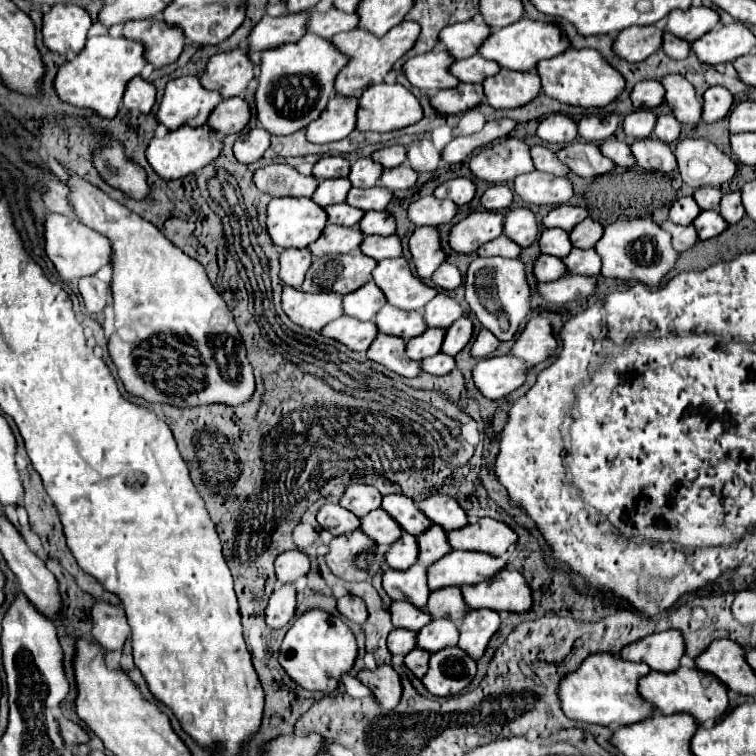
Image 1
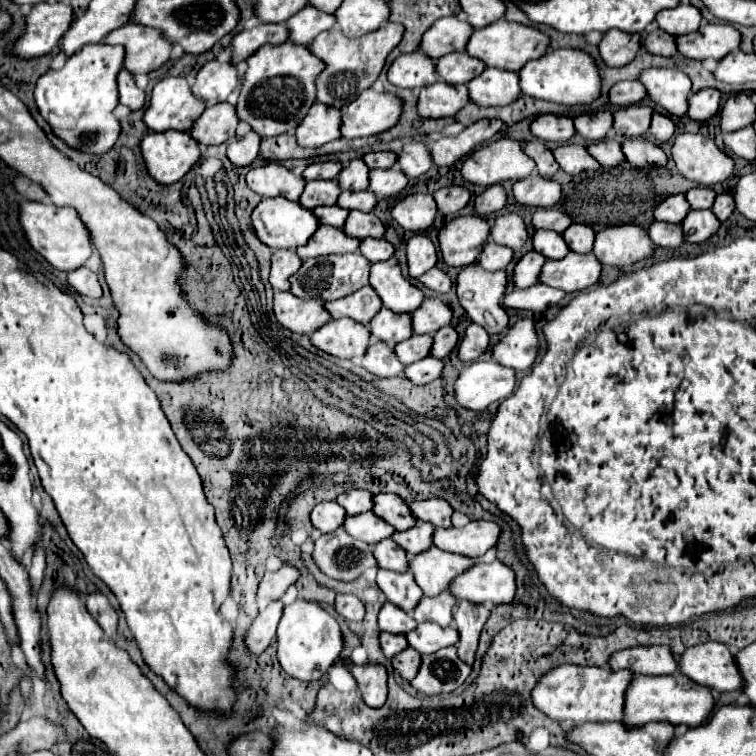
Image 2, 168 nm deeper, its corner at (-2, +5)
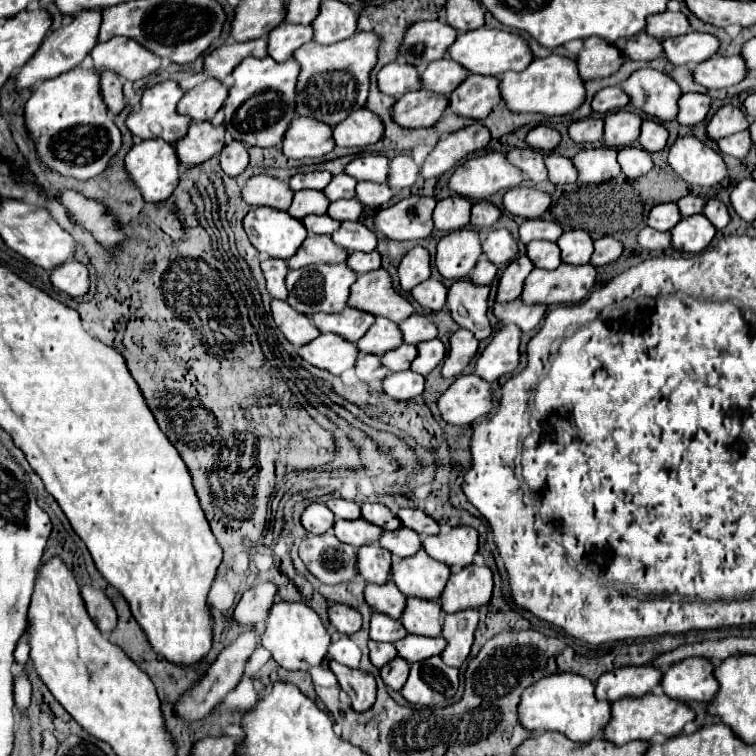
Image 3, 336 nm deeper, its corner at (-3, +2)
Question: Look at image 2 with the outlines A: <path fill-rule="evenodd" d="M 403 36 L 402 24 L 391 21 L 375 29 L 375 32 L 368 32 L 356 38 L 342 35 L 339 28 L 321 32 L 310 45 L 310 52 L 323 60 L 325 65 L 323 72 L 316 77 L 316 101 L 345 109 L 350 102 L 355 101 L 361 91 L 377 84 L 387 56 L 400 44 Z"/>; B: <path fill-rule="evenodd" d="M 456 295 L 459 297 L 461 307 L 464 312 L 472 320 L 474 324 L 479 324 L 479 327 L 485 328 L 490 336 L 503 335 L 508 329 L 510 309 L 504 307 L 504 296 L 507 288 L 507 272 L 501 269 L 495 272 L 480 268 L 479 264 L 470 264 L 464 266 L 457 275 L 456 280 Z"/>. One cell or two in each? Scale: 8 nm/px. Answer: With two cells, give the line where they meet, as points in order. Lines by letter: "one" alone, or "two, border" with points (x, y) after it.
A: one
B: one

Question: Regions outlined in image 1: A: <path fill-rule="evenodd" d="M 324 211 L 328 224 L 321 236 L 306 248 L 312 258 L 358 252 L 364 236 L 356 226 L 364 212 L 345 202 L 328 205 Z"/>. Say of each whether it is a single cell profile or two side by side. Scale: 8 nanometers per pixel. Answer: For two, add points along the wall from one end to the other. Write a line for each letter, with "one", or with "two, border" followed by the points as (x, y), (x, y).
A: two, border (328, 223), (332, 222), (355, 227)

